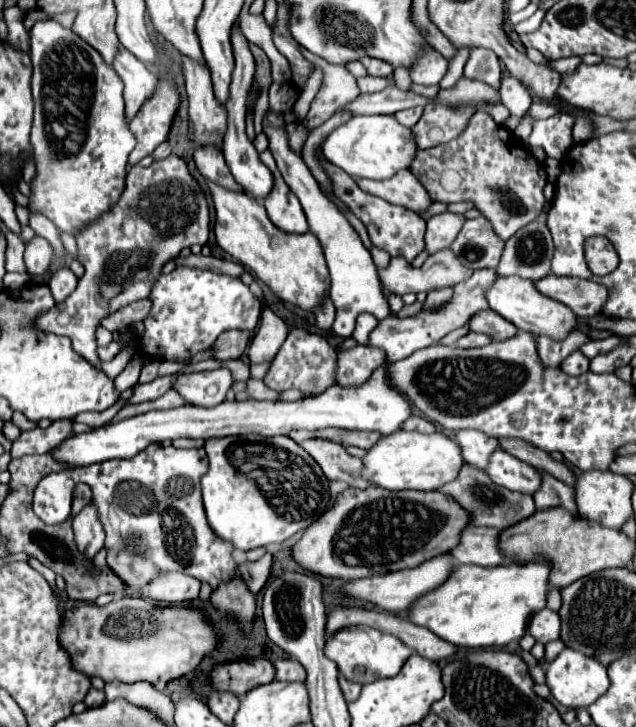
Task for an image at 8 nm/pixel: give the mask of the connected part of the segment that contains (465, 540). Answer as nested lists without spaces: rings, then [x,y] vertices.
[[[467,526],[461,532],[459,544],[449,550],[455,562],[459,564],[477,564],[477,566],[497,566],[505,564],[507,558],[499,552],[499,530],[485,526]]]

